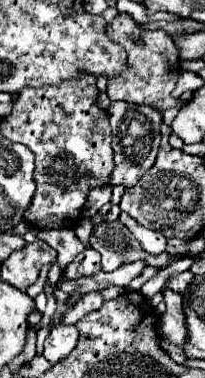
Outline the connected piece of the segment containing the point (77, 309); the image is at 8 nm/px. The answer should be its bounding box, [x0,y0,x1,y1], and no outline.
[60,291,103,324]

